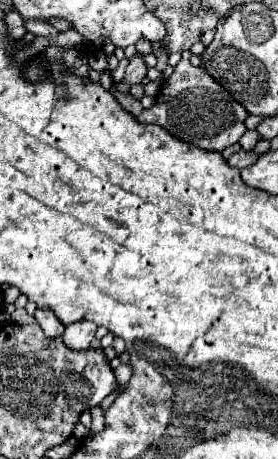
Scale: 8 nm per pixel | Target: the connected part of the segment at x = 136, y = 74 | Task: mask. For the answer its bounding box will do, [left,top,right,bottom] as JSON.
[116,54,146,94]

